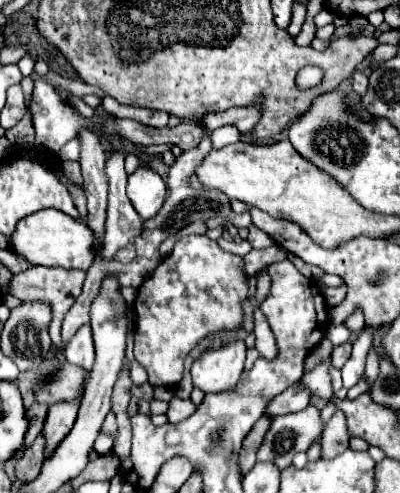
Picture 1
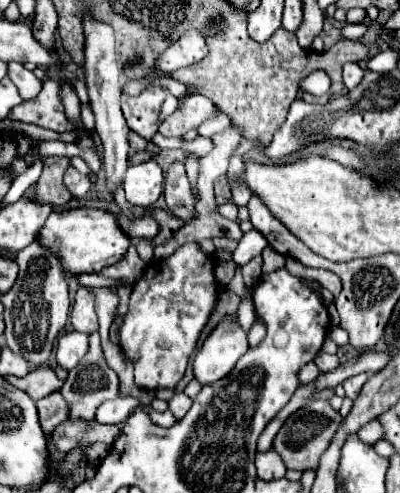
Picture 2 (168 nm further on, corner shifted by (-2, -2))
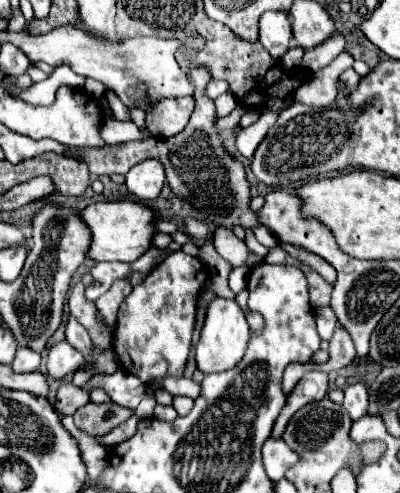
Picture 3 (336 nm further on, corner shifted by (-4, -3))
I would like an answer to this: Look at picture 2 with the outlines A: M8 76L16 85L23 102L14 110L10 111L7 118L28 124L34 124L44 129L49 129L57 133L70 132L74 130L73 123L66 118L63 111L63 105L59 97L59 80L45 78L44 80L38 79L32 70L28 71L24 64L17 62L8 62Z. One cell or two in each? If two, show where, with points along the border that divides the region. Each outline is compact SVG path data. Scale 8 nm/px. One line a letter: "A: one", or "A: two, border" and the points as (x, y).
A: two, border (43, 80), (41, 89), (35, 99), (23, 102)

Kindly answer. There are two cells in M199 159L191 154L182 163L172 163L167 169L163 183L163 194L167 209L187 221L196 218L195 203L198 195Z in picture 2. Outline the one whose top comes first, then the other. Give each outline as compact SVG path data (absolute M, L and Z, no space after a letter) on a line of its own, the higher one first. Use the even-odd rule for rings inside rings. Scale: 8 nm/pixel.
M191 154L186 160L185 160L185 166L186 169L186 176L188 176L188 181L190 183L192 196L194 197L195 203L200 201L200 195L198 195L198 174L200 172L199 168L199 159L196 158L193 154Z
M172 163L167 169L163 183L163 194L167 209L187 221L196 218L195 200L192 196L186 169L182 163Z

